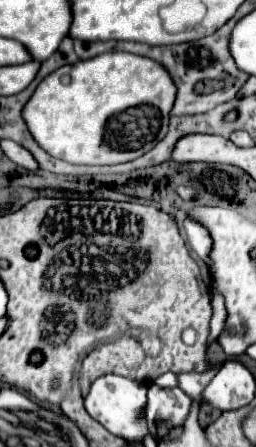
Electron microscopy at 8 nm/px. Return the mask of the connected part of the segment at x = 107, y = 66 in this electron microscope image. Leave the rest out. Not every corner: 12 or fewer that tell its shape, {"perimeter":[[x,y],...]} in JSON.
{"perimeter":[[108,52],[46,76],[22,116],[70,164],[166,136],[156,60]]}

